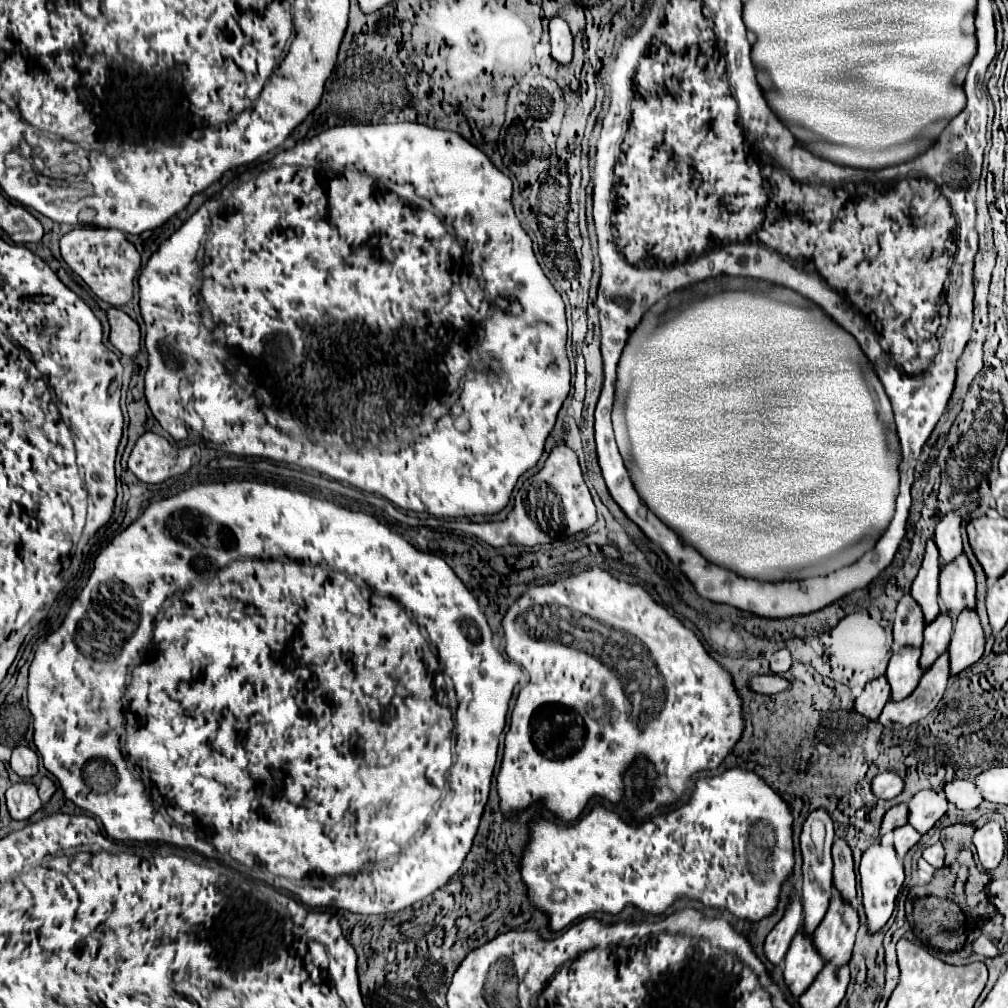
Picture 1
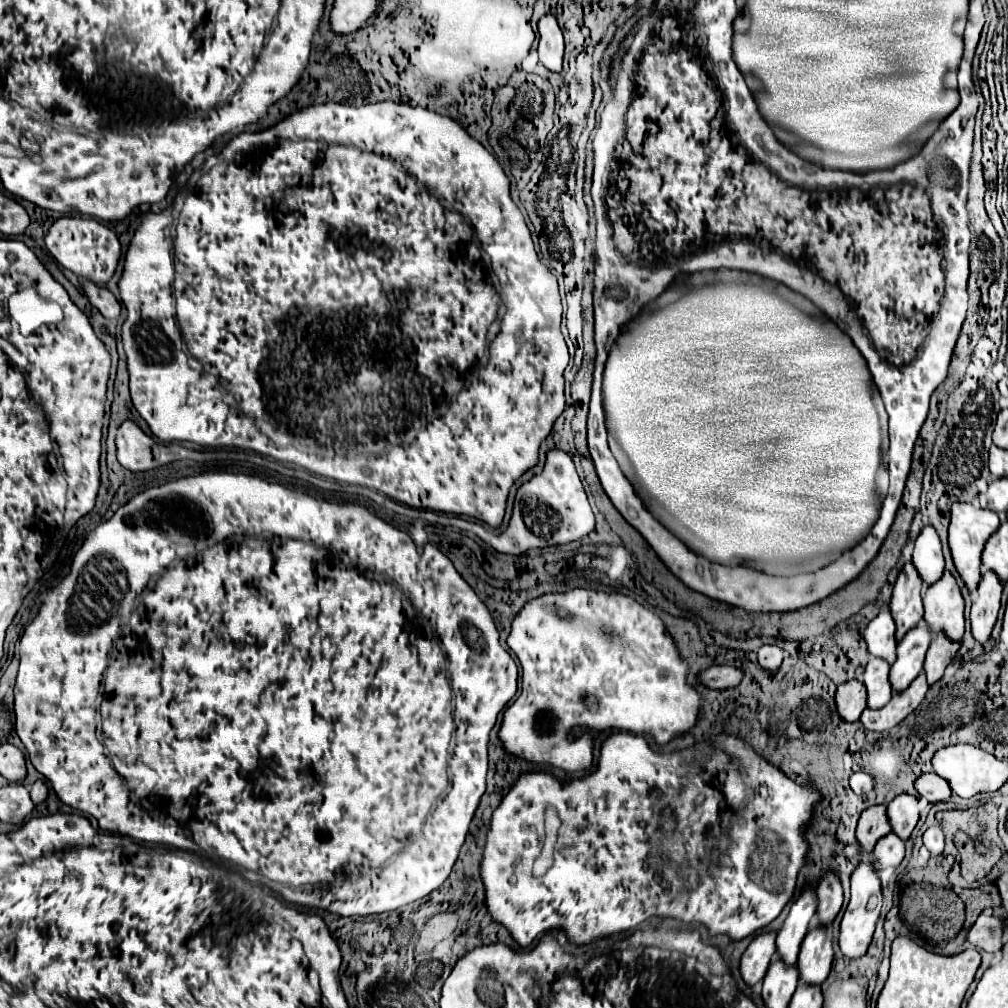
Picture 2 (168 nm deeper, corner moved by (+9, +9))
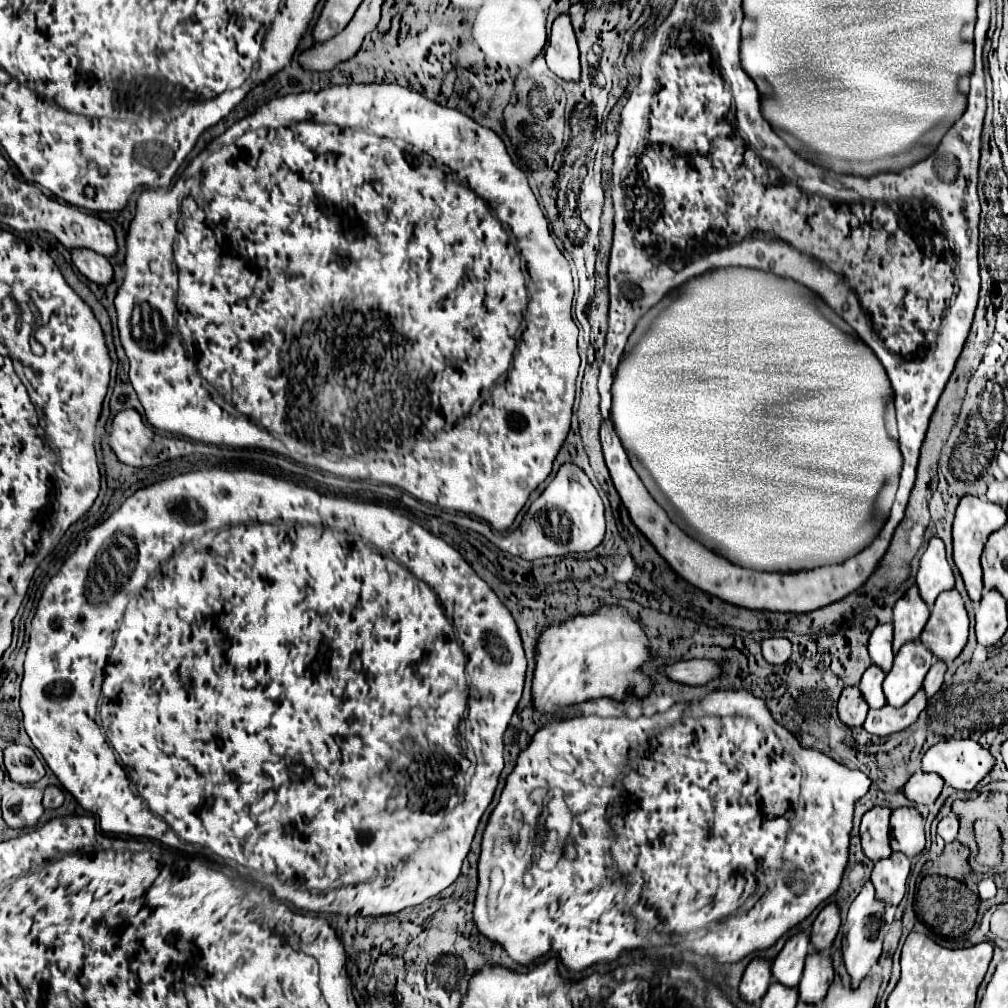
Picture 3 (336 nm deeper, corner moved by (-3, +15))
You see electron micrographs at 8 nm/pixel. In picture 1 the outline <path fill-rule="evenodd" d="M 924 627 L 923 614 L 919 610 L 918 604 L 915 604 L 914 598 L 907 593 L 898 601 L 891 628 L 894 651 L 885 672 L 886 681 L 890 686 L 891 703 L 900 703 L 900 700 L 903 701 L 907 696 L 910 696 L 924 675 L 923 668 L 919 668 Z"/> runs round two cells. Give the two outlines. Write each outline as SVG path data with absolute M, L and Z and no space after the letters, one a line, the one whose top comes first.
M907 593L902 596L895 608L891 628L894 649L904 647L911 647L912 650L921 649L924 627L923 614L918 604L915 604L914 598Z
M911 647L894 649L885 672L891 703L900 703L918 687L924 675L923 668L919 668L920 653L921 649Z

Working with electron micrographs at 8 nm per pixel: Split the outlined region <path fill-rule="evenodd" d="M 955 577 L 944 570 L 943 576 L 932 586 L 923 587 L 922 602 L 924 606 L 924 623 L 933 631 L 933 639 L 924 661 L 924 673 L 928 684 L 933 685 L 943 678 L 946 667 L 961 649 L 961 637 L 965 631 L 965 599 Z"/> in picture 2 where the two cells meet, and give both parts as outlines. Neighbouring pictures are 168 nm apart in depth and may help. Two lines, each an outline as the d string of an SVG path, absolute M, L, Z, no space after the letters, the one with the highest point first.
M944 570L943 576L932 586L923 587L922 602L924 606L924 623L933 634L944 633L948 638L961 640L965 631L965 599L955 577Z
M934 634L924 661L924 673L928 684L933 685L943 678L946 667L961 649L961 640L948 638L946 634Z

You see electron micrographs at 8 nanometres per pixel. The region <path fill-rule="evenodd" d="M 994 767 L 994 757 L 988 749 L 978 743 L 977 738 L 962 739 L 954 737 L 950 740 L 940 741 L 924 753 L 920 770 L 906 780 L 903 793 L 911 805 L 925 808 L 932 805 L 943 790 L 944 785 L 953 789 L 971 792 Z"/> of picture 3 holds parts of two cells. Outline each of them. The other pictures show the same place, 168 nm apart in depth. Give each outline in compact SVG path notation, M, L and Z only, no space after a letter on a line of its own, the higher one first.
M954 737L932 745L923 755L920 770L923 773L939 775L944 785L949 785L953 789L971 792L992 771L993 767L993 755L978 743L977 738L962 739L962 737Z
M916 770L904 783L903 793L911 805L925 808L935 802L942 792L943 786L944 782L939 775Z

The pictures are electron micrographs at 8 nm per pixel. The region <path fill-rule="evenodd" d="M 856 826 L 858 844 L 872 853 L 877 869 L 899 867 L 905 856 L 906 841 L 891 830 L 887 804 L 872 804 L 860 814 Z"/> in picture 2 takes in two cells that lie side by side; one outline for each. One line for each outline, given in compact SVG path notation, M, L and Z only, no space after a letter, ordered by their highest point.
M872 804L860 815L856 826L856 839L860 846L872 853L879 838L889 834L891 830L887 816L887 804Z
M893 830L889 834L881 836L875 844L872 859L877 869L885 869L885 867L899 867L903 857L905 856L906 841L898 838Z

